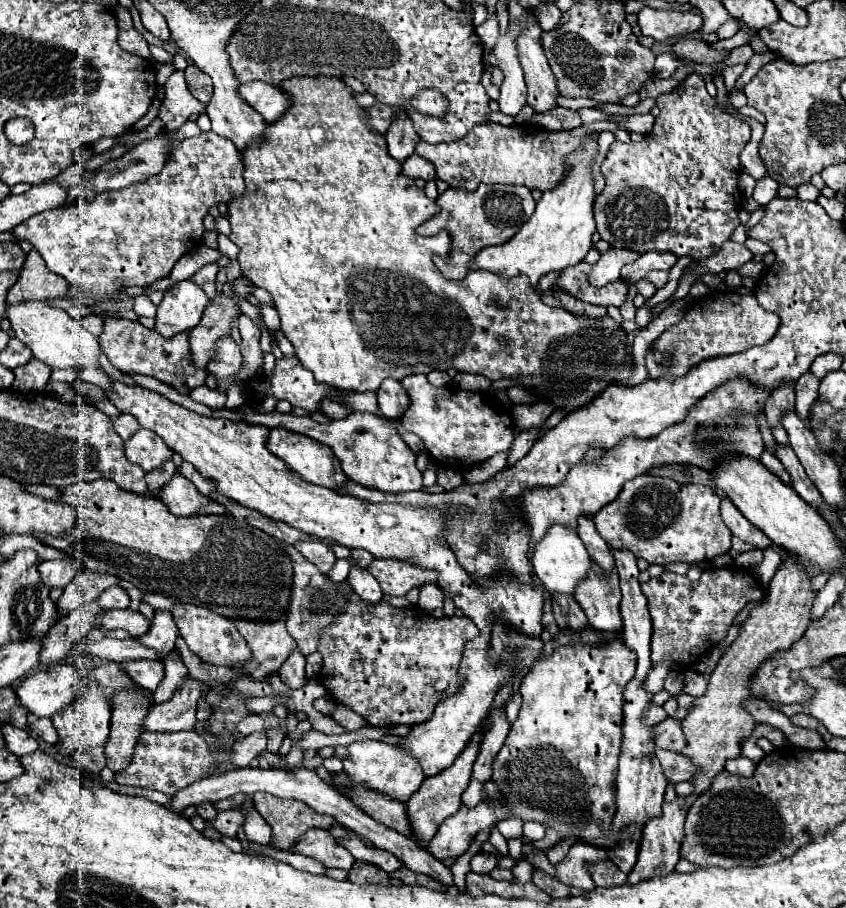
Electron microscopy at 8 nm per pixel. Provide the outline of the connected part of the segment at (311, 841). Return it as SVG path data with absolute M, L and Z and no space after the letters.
M307 830L301 834L297 846L293 846L291 852L315 858L325 868L349 870L355 862L355 858L343 846L339 846L327 830Z

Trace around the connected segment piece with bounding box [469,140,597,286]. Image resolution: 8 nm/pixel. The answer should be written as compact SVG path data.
M587 140L579 150L567 158L567 176L551 192L545 192L537 202L533 216L521 226L521 230L505 244L489 246L475 254L469 262L469 270L487 270L501 278L513 278L525 274L529 284L535 286L541 276L549 272L559 272L567 266L575 266L591 250L591 236L595 232L593 218L593 174L591 164L597 154L597 142Z

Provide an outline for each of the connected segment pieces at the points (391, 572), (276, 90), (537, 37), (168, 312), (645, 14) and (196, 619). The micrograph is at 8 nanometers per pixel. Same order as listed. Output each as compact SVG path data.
M373 560L367 570L377 578L383 594L387 596L405 596L411 588L437 582L437 574L433 574L433 570L421 570L409 562Z
M267 82L241 84L237 88L237 94L241 94L241 98L249 102L249 106L253 106L253 110L257 110L265 118L265 122L275 122L285 114L289 106L287 94L279 86Z
M533 22L533 26L525 26L525 30L521 30L521 34L517 36L519 62L525 72L525 82L529 88L527 104L535 112L555 108L555 98L559 96L557 80L541 48L541 32L543 30L539 22Z
M191 280L177 282L173 290L165 292L155 316L155 332L163 338L171 338L181 332L189 332L201 322L201 314L207 306L207 294Z
M643 8L637 16L639 16L641 34L655 38L655 42L665 42L669 38L693 34L703 24L703 18L699 14L679 12L679 10Z
M179 604L171 612L183 640L187 642L191 652L197 654L203 662L209 662L215 666L233 666L233 664L249 660L249 648L245 646L243 636L237 630L233 630L233 624L225 620L223 616L193 604Z

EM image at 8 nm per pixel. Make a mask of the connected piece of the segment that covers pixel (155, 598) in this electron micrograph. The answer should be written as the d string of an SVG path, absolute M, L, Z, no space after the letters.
M145 594L143 602L151 604L155 610L161 610L161 608L171 610L175 604L179 604L175 598L167 598L167 596L163 596L162 594Z

